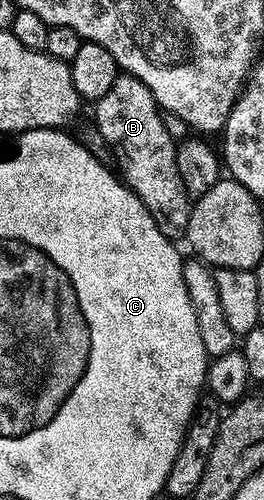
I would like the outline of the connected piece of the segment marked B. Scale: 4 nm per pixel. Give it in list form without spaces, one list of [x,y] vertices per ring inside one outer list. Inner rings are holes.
[[[123,72],[117,73],[110,92],[106,92],[106,96],[102,96],[94,103],[94,110],[96,110],[94,125],[102,132],[106,144],[111,150],[115,165],[120,165],[119,173],[122,175],[123,181],[140,197],[142,204],[146,204],[149,212],[157,218],[156,223],[162,236],[173,240],[179,239],[179,234],[181,237],[187,231],[192,202],[183,186],[182,177],[178,174],[177,139],[172,139],[172,134],[168,131],[167,124],[164,123],[165,115],[156,105],[150,88],[146,88],[146,84],[142,84],[142,80],[138,80],[134,76]]]

